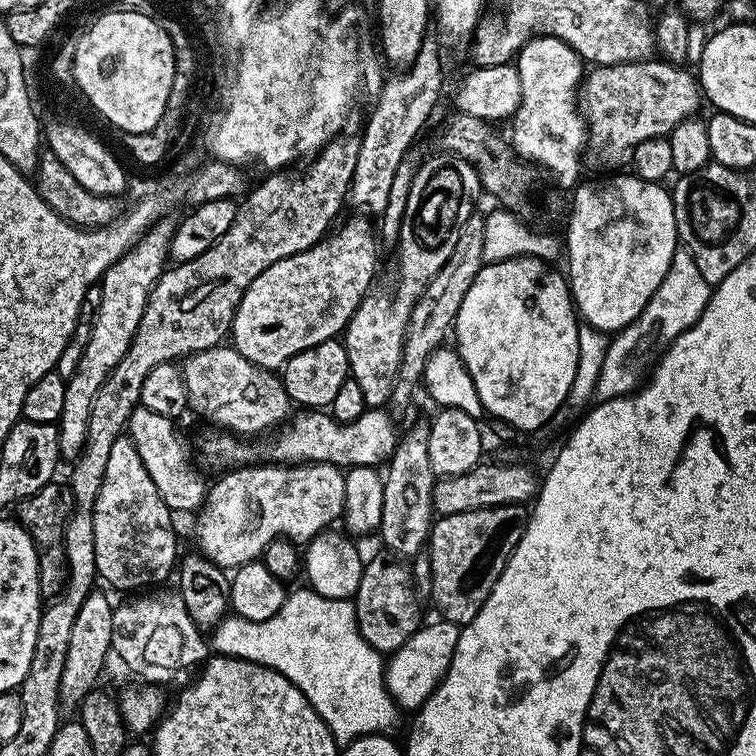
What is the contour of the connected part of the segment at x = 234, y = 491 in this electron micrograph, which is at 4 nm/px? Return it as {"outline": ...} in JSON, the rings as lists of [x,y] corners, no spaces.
{"outline":[[[303,462],[291,466],[277,466],[275,463],[265,463],[265,468],[256,466],[236,466],[228,472],[216,485],[209,487],[206,499],[199,509],[196,520],[196,544],[201,556],[212,560],[218,567],[225,570],[235,570],[242,564],[252,560],[260,560],[266,546],[278,539],[293,542],[307,542],[315,538],[319,532],[341,519],[344,515],[346,502],[346,482],[337,478],[332,488],[328,488],[328,479],[338,472],[334,464],[305,464]]]}

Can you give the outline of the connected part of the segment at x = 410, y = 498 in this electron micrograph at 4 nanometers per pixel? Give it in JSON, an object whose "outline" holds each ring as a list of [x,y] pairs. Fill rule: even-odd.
{"outline":[[[420,420],[408,433],[403,433],[387,461],[382,494],[382,518],[378,536],[384,539],[389,553],[397,558],[413,558],[425,551],[434,523],[432,491],[438,479],[430,466],[430,423]]]}

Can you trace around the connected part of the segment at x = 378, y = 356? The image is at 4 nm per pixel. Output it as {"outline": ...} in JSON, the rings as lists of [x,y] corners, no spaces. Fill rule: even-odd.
{"outline":[[[451,154],[439,155],[430,157],[425,164],[423,161],[417,167],[416,177],[410,186],[400,237],[394,245],[396,285],[392,292],[369,291],[342,333],[349,373],[358,382],[367,407],[380,408],[391,399],[400,369],[410,310],[414,310],[422,290],[430,286],[430,278],[446,266],[446,258],[450,258],[454,242],[458,242],[458,230],[466,218],[473,216],[476,195],[482,192],[480,175],[474,165]]]}

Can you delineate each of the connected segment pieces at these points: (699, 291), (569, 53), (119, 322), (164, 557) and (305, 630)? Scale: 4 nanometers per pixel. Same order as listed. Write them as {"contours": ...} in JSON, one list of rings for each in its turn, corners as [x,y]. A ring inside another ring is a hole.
{"contours":[[[[677,247],[670,262],[670,270],[666,270],[666,278],[662,278],[662,286],[654,290],[654,298],[646,302],[642,314],[638,314],[634,322],[630,322],[609,339],[595,395],[600,400],[613,400],[615,396],[629,395],[641,387],[642,380],[639,380],[639,376],[643,377],[657,363],[664,349],[670,347],[687,328],[694,326],[698,318],[702,318],[712,297],[712,289],[713,285],[702,278],[702,273],[687,248]]],[[[537,34],[520,47],[514,67],[520,79],[520,105],[510,120],[512,148],[520,159],[543,168],[561,189],[571,189],[581,179],[582,153],[588,138],[588,127],[577,104],[585,65],[578,53],[557,36]]],[[[168,218],[157,220],[132,249],[124,253],[122,258],[118,258],[118,262],[114,262],[110,270],[106,270],[104,279],[98,285],[100,301],[96,315],[90,320],[90,342],[86,342],[86,350],[82,350],[78,370],[74,370],[74,374],[67,381],[66,399],[58,421],[58,446],[65,461],[76,461],[80,451],[84,449],[86,432],[90,426],[90,406],[94,406],[94,398],[98,390],[102,390],[102,382],[110,378],[114,366],[118,366],[126,350],[130,350],[134,334],[138,334],[138,322],[142,322],[142,314],[146,310],[152,287],[156,285],[169,263],[168,247],[173,231],[173,221],[168,221]]],[[[121,434],[110,449],[106,478],[102,478],[102,490],[98,490],[92,511],[97,577],[128,594],[135,593],[135,588],[148,590],[163,585],[178,564],[172,519],[174,513],[158,494],[158,486],[150,482],[150,474],[146,474],[134,442],[127,434]]],[[[303,586],[295,592],[289,591],[282,610],[266,622],[250,622],[235,614],[229,615],[222,623],[211,629],[210,648],[213,653],[237,656],[281,672],[287,680],[314,706],[314,710],[326,722],[334,739],[347,746],[360,736],[383,736],[395,733],[396,723],[402,715],[401,709],[387,690],[384,681],[386,660],[375,652],[362,638],[356,625],[356,605],[352,600],[335,600],[318,594],[310,586]]]]}

